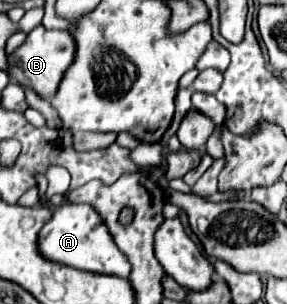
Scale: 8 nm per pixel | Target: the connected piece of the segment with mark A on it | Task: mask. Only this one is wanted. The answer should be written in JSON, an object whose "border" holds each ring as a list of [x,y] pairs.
{"border":[[[64,202],[52,208],[52,218],[38,232],[38,252],[50,262],[92,274],[112,274],[118,278],[128,278],[130,274],[126,256],[120,254],[108,228],[98,220],[98,212],[88,204]]]}

